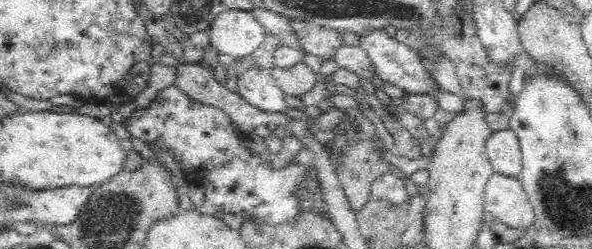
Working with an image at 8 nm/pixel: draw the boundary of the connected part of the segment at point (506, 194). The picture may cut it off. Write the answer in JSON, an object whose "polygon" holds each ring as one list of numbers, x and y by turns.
{"polygon":[[496,173,485,189,485,209,501,224,518,233,537,222,519,179]]}

